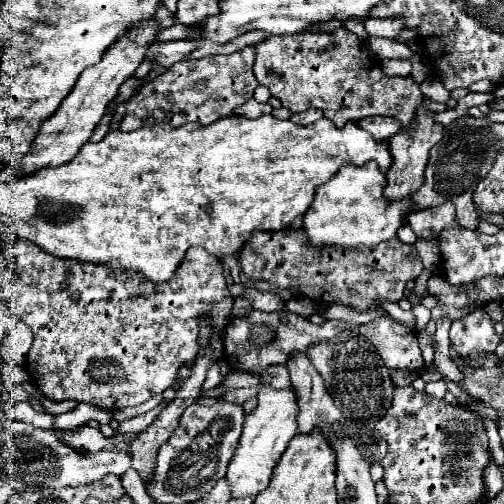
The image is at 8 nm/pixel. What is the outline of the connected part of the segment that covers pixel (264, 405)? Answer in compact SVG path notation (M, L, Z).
M232 371L214 389L226 393L226 391L245 387L245 385L258 388L258 407L250 415L246 415L246 419L244 419L242 439L238 441L238 447L234 451L234 459L230 459L230 467L224 477L230 485L234 499L244 499L244 497L254 499L260 491L264 491L268 487L274 465L278 463L280 455L284 453L288 441L298 433L298 425L296 425L298 405L296 405L296 393L292 387L278 391L278 389L262 385L259 375L253 375L248 371Z

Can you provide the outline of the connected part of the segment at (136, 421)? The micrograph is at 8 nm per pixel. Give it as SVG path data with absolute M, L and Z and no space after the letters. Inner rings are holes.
M166 401L166 403L160 403L156 409L144 413L144 415L138 415L138 417L134 417L134 419L128 419L128 421L120 423L118 431L120 431L120 433L128 433L128 431L132 431L132 433L140 433L140 431L144 431L144 429L152 423L152 419L154 419L166 405L168 405L168 401Z

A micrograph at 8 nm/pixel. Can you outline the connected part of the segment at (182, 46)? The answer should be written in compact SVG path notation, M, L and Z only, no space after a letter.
M174 39L174 41L154 41L148 51L146 57L154 59L158 65L162 67L170 67L176 61L186 59L190 53L194 51L194 43L186 41L186 39Z

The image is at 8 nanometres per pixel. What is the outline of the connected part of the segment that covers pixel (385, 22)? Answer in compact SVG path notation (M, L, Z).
M372 17L366 19L364 27L370 37L386 37L386 39L396 39L396 35L406 29L402 27L402 19L372 19Z

